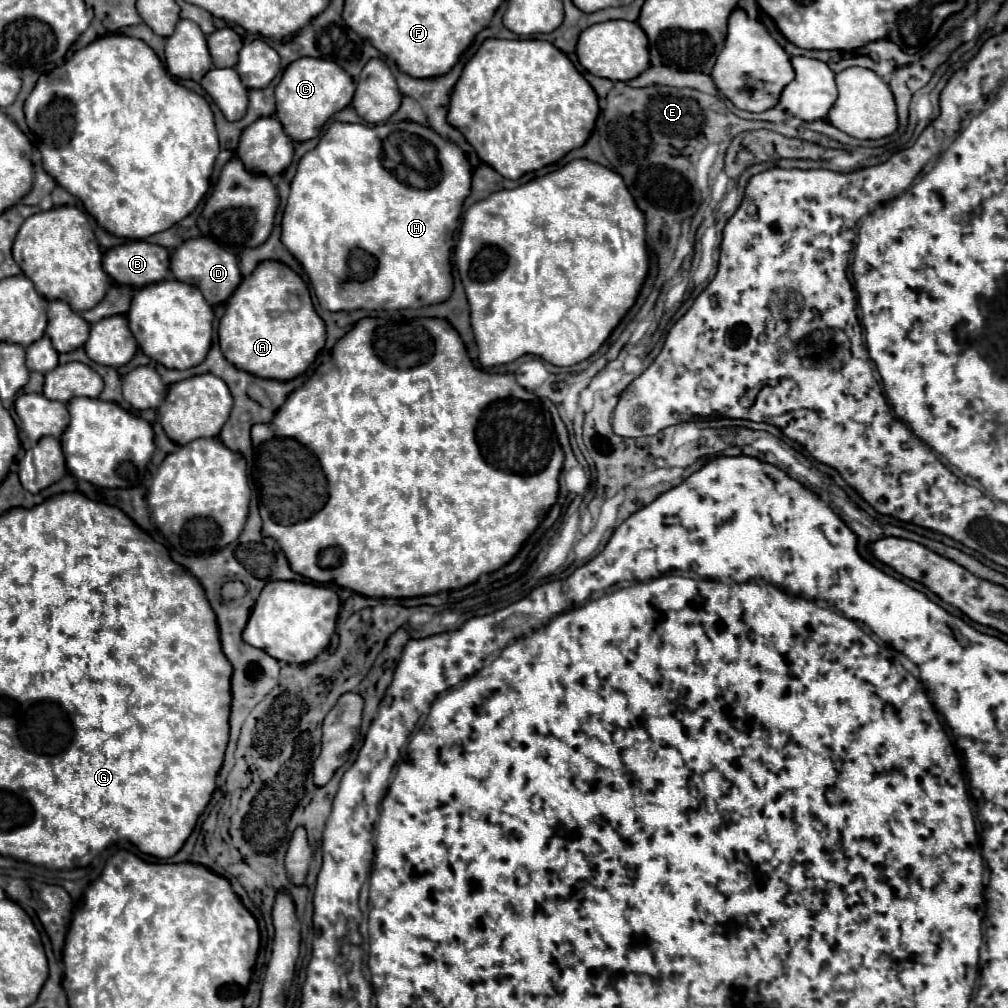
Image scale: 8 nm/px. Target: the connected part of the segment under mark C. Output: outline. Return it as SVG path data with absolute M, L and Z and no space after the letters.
M299 58L287 66L281 82L275 88L277 112L275 116L283 124L285 132L295 140L311 140L319 136L323 124L339 110L351 104L355 94L355 82L335 62L323 58Z

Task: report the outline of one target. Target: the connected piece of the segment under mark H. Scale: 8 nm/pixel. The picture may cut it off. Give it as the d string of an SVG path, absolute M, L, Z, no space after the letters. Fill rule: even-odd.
M333 122L319 144L307 152L297 166L297 174L291 182L291 194L283 214L283 234L281 242L287 250L301 262L305 274L309 276L311 288L321 308L331 312L339 310L403 310L403 308L423 308L431 304L445 302L453 292L451 274L451 248L453 234L459 228L463 200L471 194L471 164L467 162L463 150L451 140L439 136L429 126L415 122L399 124L347 124ZM395 130L405 130L411 134L421 134L437 148L437 160L441 166L441 180L433 188L413 188L399 182L385 166L381 158L383 138ZM355 248L371 252L377 256L377 272L365 282L347 280L347 254Z

